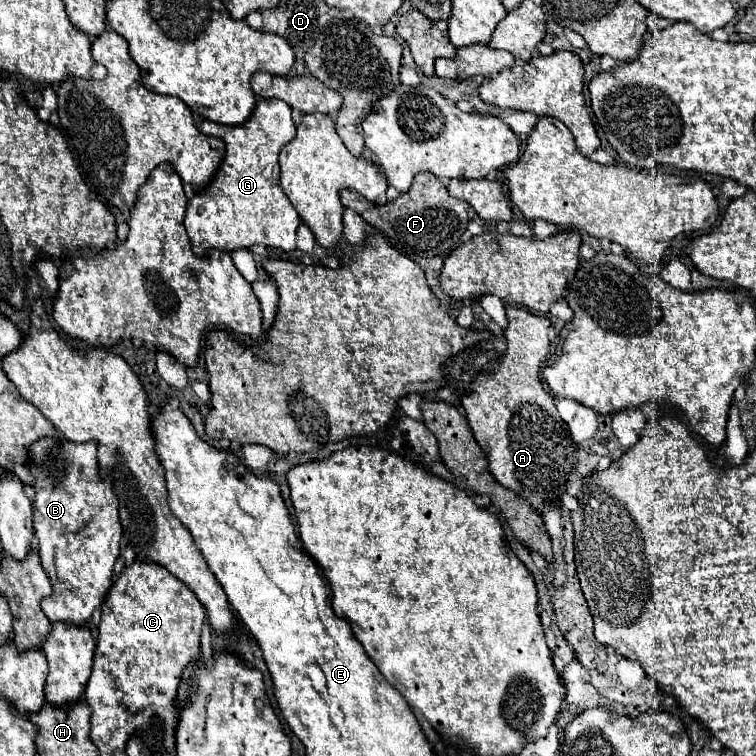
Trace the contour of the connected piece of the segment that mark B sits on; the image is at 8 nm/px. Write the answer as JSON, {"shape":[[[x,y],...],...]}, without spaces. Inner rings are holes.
{"shape":[[[63,436],[59,440],[39,440],[31,446],[31,462],[27,466],[35,476],[35,536],[41,556],[41,566],[47,572],[53,594],[41,608],[51,622],[69,622],[73,626],[83,626],[93,612],[101,606],[105,594],[113,586],[113,564],[119,558],[121,542],[121,522],[119,522],[119,504],[113,494],[111,480],[99,478],[97,464],[97,444],[69,444]]]}

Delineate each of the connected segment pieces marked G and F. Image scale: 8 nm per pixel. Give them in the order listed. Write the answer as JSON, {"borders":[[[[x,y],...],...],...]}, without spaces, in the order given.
{"borders":[[[[259,100],[249,122],[241,126],[221,126],[203,120],[199,130],[207,136],[221,138],[227,144],[227,152],[213,182],[187,204],[185,228],[193,254],[205,256],[211,248],[231,254],[233,250],[251,248],[255,244],[283,252],[295,250],[301,218],[279,186],[279,152],[297,132],[291,108],[283,100]]],[[[427,172],[415,176],[409,192],[401,194],[397,200],[387,202],[383,206],[373,206],[353,190],[345,190],[341,194],[341,202],[345,208],[351,208],[359,216],[363,216],[377,232],[381,232],[391,242],[391,246],[409,256],[417,254],[421,258],[433,258],[455,250],[463,234],[467,232],[469,224],[469,204],[451,198],[445,184],[437,176]]]]}

